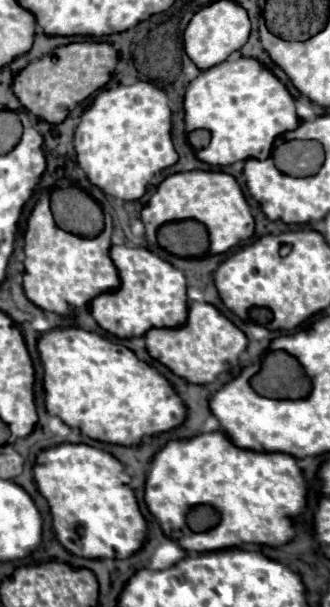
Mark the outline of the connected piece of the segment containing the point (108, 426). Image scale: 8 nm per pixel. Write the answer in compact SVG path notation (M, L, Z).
M66 328L42 334L38 350L44 364L46 410L52 416L58 416L64 424L78 428L88 438L120 446L138 446L144 436L168 432L182 426L186 420L186 406L174 386L154 366L140 360L124 344L114 344L104 336L82 328Z

